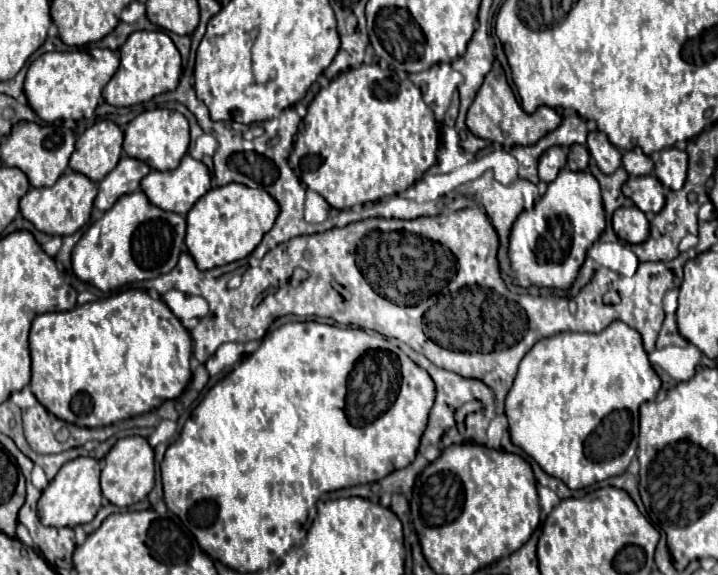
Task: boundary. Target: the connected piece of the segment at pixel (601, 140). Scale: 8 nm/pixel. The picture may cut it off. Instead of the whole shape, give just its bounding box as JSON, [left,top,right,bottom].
[586,131,622,175]

